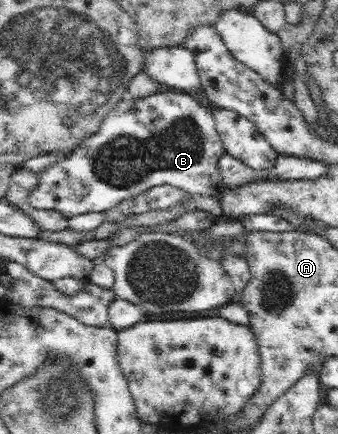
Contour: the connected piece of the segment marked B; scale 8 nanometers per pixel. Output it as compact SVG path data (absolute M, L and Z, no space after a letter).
M128 91L102 121L99 131L82 140L68 158L43 167L38 173L35 189L28 195L28 203L37 210L60 212L72 218L90 212L106 212L126 199L162 184L180 188L189 195L213 195L222 200L224 193L236 191L221 177L221 159L226 154L220 134L215 127L211 107L202 107L196 99L184 91L162 91L139 99L133 99Z

